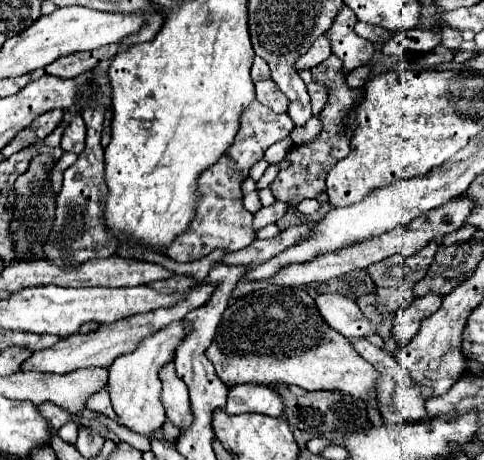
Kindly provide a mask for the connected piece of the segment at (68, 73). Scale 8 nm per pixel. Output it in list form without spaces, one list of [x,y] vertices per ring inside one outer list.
[[[107,45],[107,47],[99,47],[95,51],[87,51],[87,53],[71,53],[67,57],[61,57],[57,61],[53,61],[51,65],[47,65],[43,69],[35,69],[31,73],[31,79],[39,79],[41,75],[47,75],[47,73],[63,77],[63,79],[77,77],[77,75],[81,75],[85,71],[91,71],[101,61],[115,57],[117,51],[119,51],[119,45]]]

